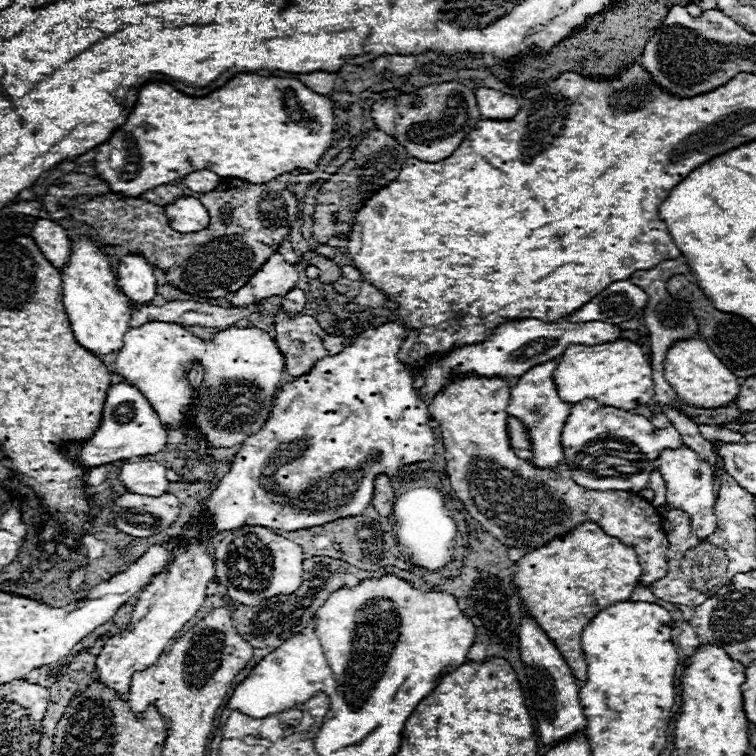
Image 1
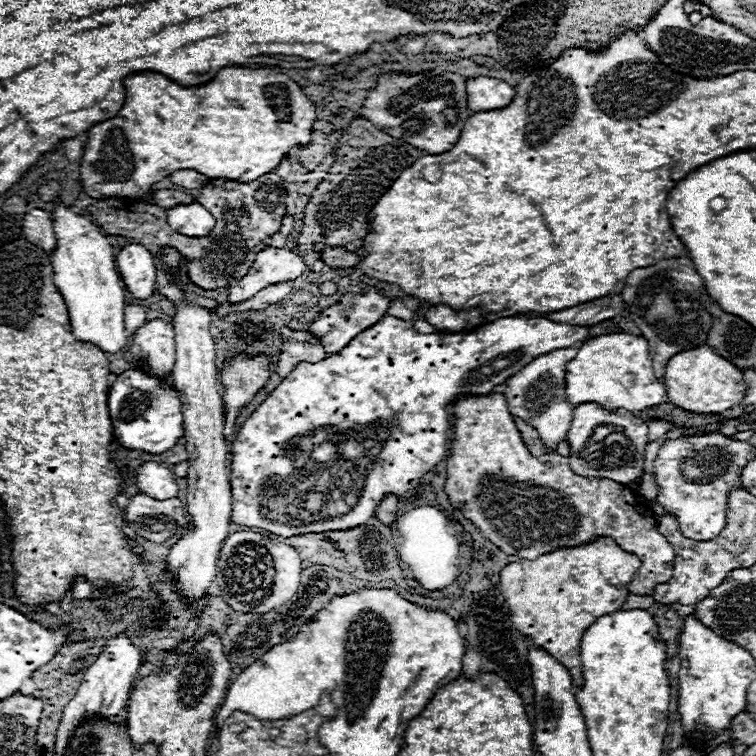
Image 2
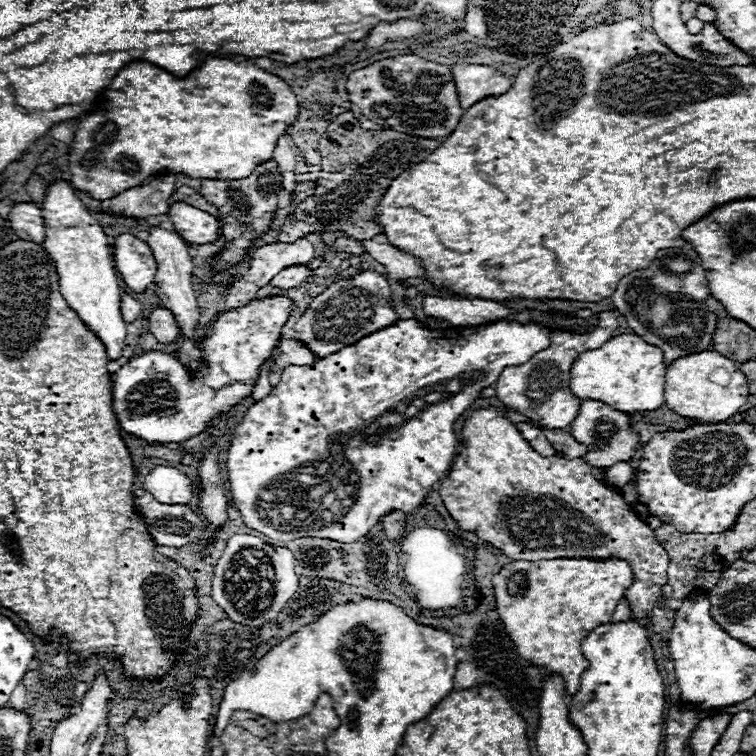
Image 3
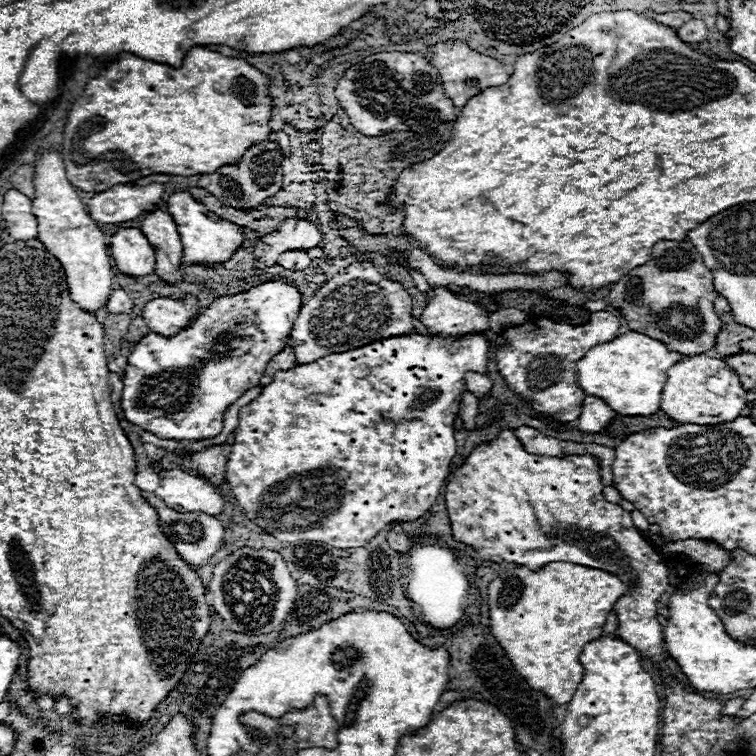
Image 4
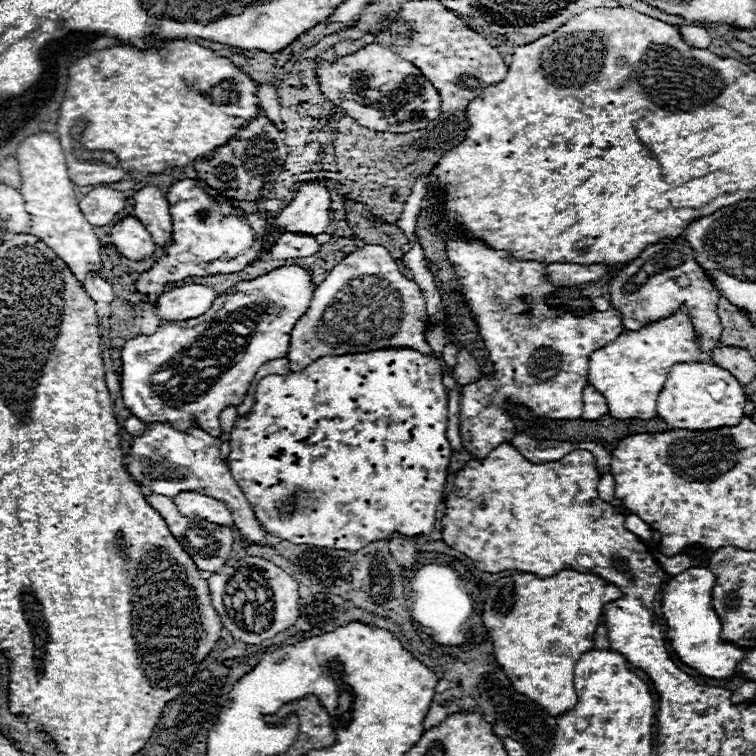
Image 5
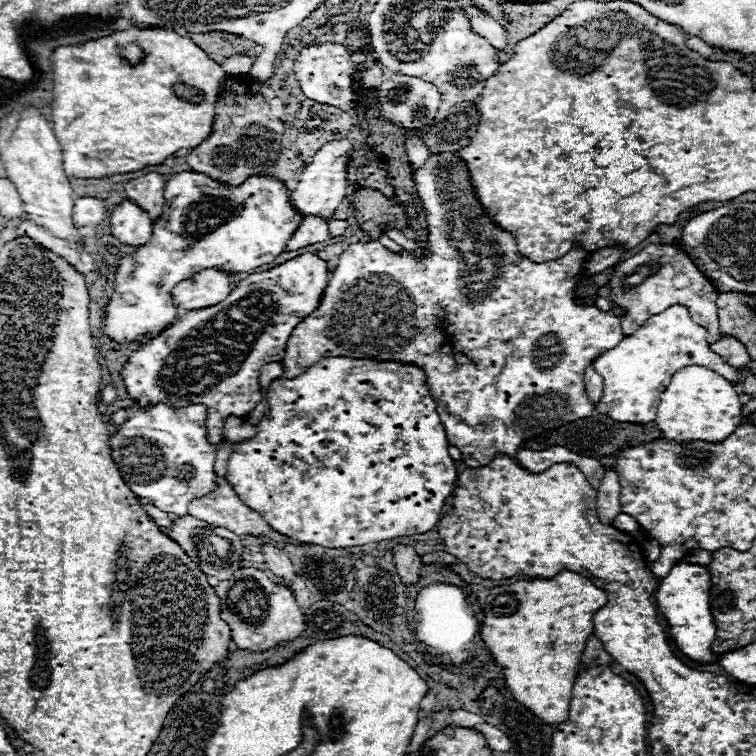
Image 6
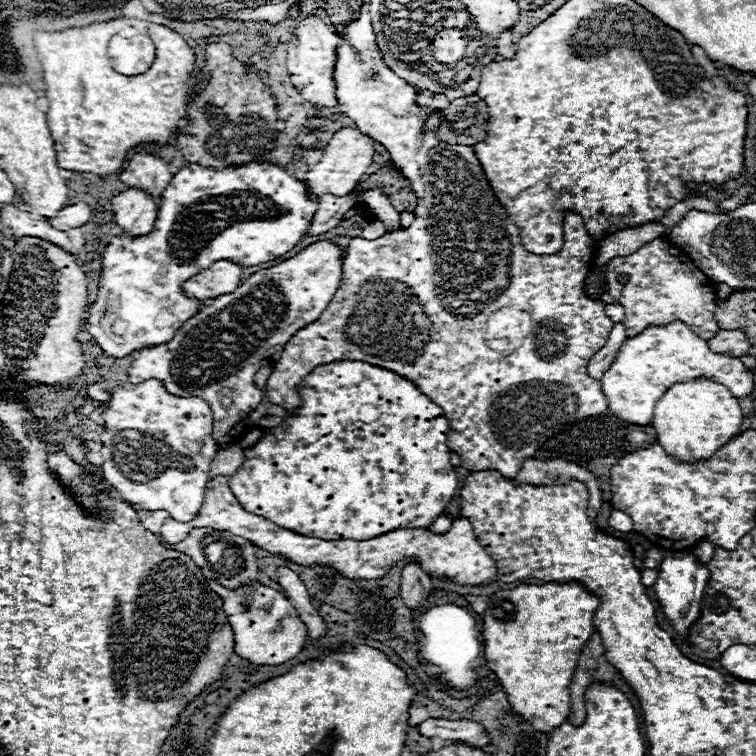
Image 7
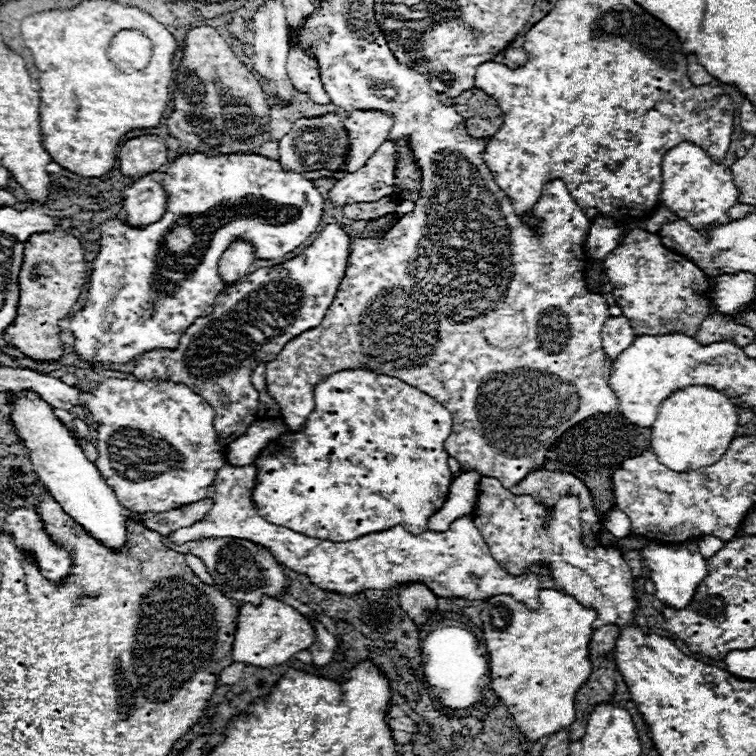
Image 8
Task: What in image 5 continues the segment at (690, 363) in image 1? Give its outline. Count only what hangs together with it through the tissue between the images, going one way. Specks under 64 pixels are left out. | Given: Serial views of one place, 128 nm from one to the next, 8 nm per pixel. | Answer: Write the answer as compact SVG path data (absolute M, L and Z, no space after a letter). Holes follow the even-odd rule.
M684 362L670 370L670 376L658 396L658 416L670 430L714 430L722 426L736 426L740 422L742 408L746 404L744 388L738 380L716 364Z

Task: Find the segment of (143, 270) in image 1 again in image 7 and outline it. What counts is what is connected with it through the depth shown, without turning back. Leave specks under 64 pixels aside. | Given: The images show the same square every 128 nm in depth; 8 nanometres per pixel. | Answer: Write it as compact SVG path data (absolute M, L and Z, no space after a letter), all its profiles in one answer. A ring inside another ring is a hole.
M124 190L112 200L114 220L126 234L148 234L158 216L158 202L144 190Z

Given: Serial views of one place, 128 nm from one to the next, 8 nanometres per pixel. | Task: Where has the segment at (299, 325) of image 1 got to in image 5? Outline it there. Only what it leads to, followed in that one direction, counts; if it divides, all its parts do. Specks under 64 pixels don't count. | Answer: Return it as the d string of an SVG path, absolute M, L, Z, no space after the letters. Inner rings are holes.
M278 358L278 360L272 360L272 362L266 362L256 378L254 378L254 384L258 384L264 376L270 376L270 374L290 374L290 368L288 368L288 360L286 358Z

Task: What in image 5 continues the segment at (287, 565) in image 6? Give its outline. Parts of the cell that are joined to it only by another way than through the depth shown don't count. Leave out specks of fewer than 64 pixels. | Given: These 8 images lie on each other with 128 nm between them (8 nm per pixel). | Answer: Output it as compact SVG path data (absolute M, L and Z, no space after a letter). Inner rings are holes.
M170 422L146 424L144 434L132 438L124 456L124 466L138 486L148 486L154 494L162 494L170 500L174 500L176 494L184 490L198 490L200 494L208 494L226 502L232 508L238 532L254 544L266 544L266 532L262 524L256 520L248 500L232 480L228 464L220 458L220 444L222 440L206 434L200 426L192 426L186 432L180 432Z

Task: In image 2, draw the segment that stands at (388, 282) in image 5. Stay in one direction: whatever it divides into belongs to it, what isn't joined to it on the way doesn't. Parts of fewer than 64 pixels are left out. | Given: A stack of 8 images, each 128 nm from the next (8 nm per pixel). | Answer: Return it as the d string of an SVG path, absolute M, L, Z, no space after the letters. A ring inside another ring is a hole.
M370 286L368 290L364 290L362 294L344 294L340 296L330 308L326 308L312 324L306 326L306 330L310 334L314 334L318 338L318 342L324 346L326 354L336 354L338 350L342 350L352 338L356 338L356 334L360 334L362 330L374 326L382 316L386 316L388 310L388 298L376 288Z

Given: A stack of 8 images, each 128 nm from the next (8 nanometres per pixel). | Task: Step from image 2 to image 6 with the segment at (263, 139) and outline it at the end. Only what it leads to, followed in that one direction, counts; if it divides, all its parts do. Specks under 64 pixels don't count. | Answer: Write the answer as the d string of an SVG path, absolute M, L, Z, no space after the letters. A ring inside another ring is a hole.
M132 26L128 30L114 30L112 34L108 36L102 36L102 38L94 38L94 40L86 40L82 44L76 44L76 46L58 46L52 56L50 56L50 66L54 70L54 90L52 90L52 124L54 124L54 134L62 146L62 166L64 166L64 172L68 176L76 176L76 178L104 178L104 176L112 176L112 174L124 174L124 172L136 172L136 170L142 170L146 166L152 166L152 164L162 164L170 154L176 154L180 148L194 148L198 146L210 132L212 132L212 118L214 118L214 104L216 104L216 98L218 98L218 92L220 92L220 86L226 82L228 74L222 70L222 66L218 66L212 58L208 58L208 54L198 48L190 38L186 36L180 36L176 34L174 30L164 30L164 28L150 28L150 26L144 26L144 28L138 28L138 26ZM132 40L138 40L140 46L146 50L146 60L138 66L126 66L116 48L118 44L126 44L126 42L132 42Z

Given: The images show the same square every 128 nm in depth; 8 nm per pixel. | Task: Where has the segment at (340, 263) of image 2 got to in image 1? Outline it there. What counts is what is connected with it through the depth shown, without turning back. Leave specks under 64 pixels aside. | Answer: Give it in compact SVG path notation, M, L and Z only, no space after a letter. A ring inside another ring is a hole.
M308 252L304 258L310 260L310 264L316 264L320 268L320 280L322 282L334 282L338 276L342 276L342 266L336 264L334 260L322 256L322 254L314 254Z

